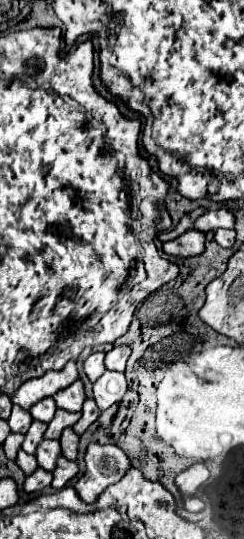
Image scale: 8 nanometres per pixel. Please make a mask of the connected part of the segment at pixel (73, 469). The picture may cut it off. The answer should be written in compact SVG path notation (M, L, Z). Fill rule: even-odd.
M59 457L59 459L57 459L57 467L55 467L55 471L53 471L51 487L53 487L53 489L63 489L63 487L77 475L77 471L79 471L79 467L77 467L75 461L67 463L67 459Z

